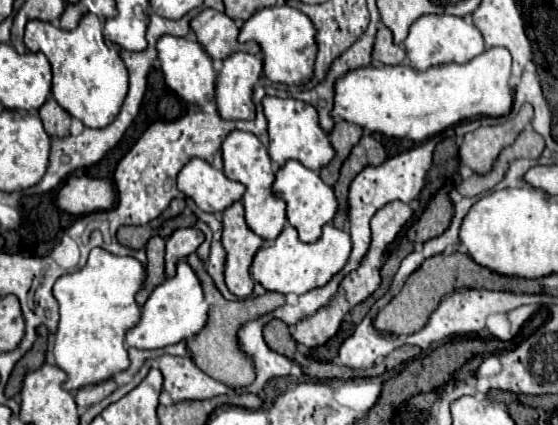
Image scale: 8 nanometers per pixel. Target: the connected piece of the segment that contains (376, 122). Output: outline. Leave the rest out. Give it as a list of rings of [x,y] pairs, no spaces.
[[[489,48],[463,66],[445,64],[445,66],[429,68],[427,72],[403,64],[357,68],[337,80],[335,106],[331,110],[331,116],[353,122],[367,132],[381,132],[391,138],[409,138],[415,142],[423,142],[427,136],[439,134],[461,120],[469,120],[475,116],[493,116],[493,118],[507,116],[513,106],[509,78],[511,78],[511,54],[507,48]]]

